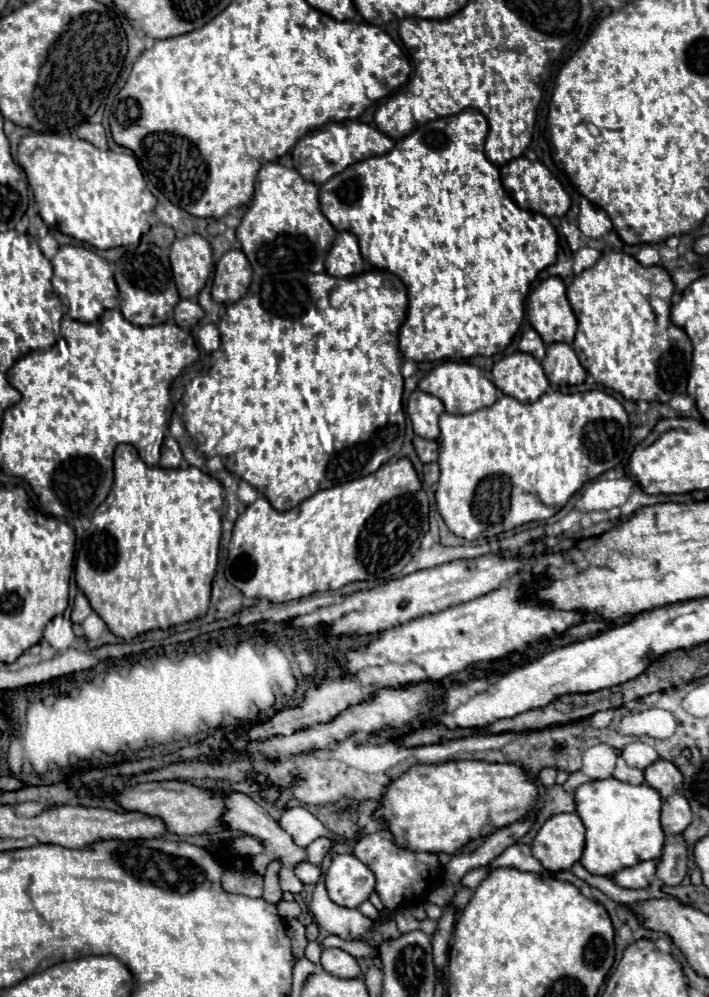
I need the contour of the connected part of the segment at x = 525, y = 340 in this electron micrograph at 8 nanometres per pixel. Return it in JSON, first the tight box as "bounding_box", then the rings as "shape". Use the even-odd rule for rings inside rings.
{"bounding_box":[518,329,546,359],"shape":[[[526,329],[526,331],[522,333],[522,337],[520,337],[518,349],[524,351],[524,353],[534,355],[536,359],[542,359],[542,357],[544,357],[544,351],[546,351],[546,345],[544,345],[542,337],[540,337],[534,329]]]}

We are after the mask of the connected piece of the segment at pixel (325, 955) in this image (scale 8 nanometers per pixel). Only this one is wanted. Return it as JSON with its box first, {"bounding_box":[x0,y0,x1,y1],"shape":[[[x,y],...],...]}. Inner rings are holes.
{"bounding_box":[320,949,362,979],"shape":[[[322,949],[322,957],[320,957],[322,969],[328,971],[330,975],[336,975],[340,979],[354,979],[354,977],[362,977],[358,961],[342,951],[342,949]]]}

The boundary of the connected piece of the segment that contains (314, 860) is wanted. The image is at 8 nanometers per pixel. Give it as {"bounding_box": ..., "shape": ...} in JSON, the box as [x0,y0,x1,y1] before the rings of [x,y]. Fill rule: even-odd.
{"bounding_box":[306,837,332,865],"shape":[[[318,837],[316,841],[312,841],[308,847],[306,847],[306,853],[308,853],[308,863],[312,865],[322,865],[322,859],[328,855],[332,847],[332,841],[328,837]]]}

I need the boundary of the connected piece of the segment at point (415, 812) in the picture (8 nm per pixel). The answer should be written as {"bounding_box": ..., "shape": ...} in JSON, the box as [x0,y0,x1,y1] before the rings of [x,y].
{"bounding_box":[374,761,536,853],"shape":[[[448,761],[440,765],[412,765],[400,777],[386,785],[374,819],[386,823],[386,829],[394,835],[394,841],[402,849],[426,851],[426,853],[456,853],[468,841],[486,837],[500,827],[524,817],[530,809],[536,809],[536,785],[516,765],[486,763],[486,761]]]}

